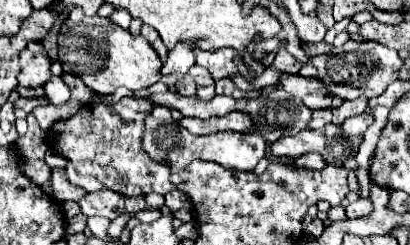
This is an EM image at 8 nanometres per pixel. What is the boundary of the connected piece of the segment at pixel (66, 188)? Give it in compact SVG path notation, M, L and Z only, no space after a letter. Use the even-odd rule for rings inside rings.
M50 168L50 170L52 170L52 190L54 190L54 198L58 202L66 202L66 200L78 202L84 196L88 196L88 192L84 188L72 184L66 178L66 170L62 170L62 168Z

